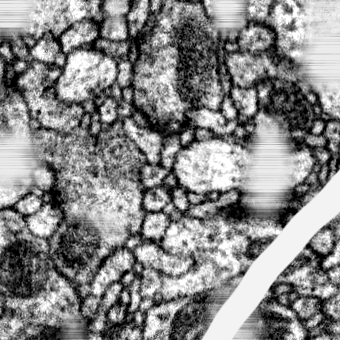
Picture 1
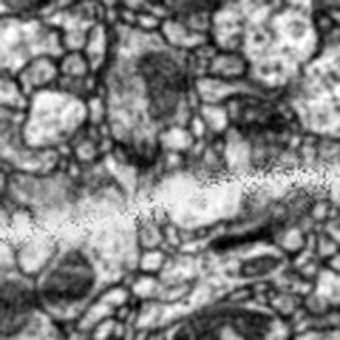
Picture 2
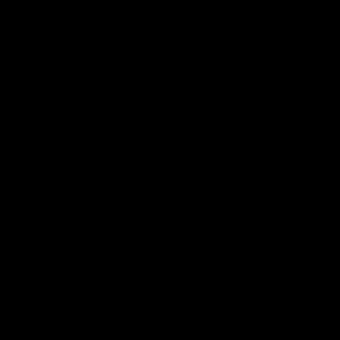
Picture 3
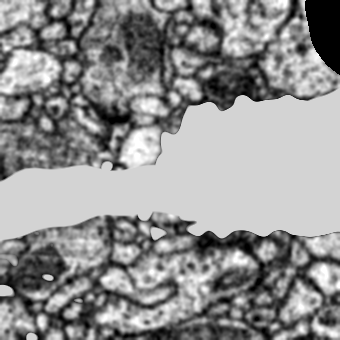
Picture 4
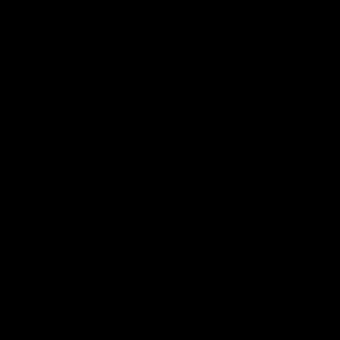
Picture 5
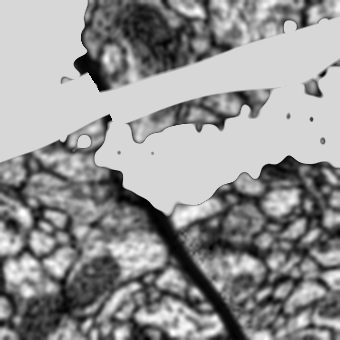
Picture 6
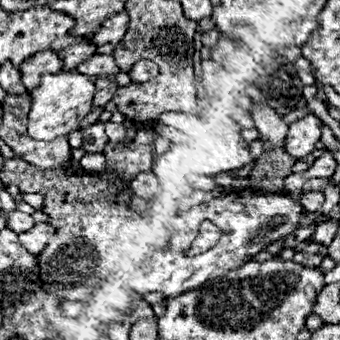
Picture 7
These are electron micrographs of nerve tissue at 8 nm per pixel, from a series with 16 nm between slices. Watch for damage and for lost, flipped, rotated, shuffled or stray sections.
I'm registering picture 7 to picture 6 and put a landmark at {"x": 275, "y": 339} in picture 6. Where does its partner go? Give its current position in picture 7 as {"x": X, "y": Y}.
{"x": 323, "y": 283}

